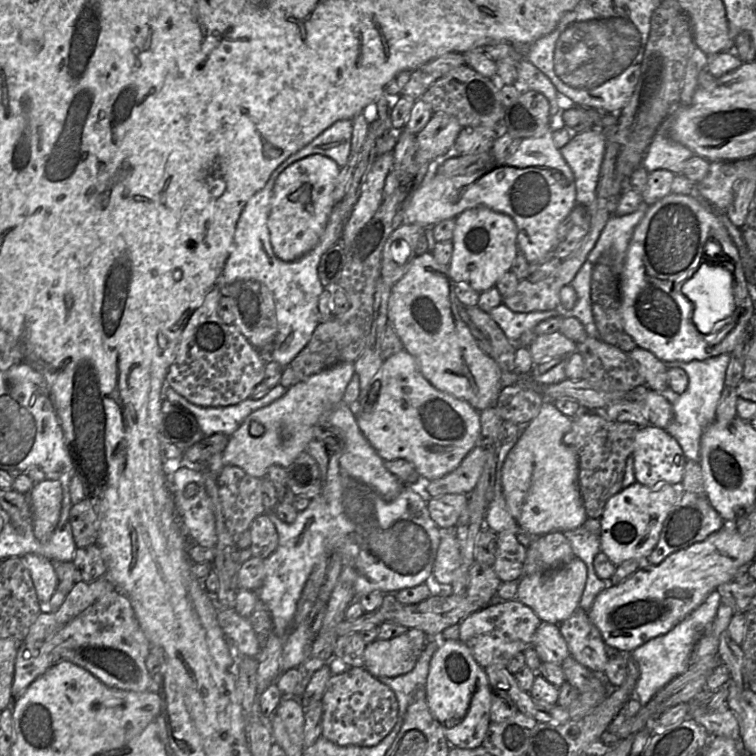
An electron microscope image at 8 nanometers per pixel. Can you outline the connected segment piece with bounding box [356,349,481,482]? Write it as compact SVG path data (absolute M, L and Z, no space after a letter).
M405 349L383 361L373 378L366 402L356 417L362 434L383 460L408 460L424 482L438 479L455 470L477 445L481 430L480 412L468 402L436 389L423 376L416 359Z

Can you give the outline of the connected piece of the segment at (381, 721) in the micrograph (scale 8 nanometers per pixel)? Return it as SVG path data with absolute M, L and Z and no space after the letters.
M351 667L343 673L332 675L321 703L321 736L340 746L375 746L391 732L398 720L395 693L364 667Z

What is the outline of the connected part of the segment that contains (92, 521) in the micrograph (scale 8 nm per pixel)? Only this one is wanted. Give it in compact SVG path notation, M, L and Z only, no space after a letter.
M87 498L72 504L70 524L77 548L97 544L97 516Z

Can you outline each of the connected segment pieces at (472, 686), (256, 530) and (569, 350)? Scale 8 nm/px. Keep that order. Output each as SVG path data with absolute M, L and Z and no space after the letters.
M459 639L439 642L430 661L426 701L430 712L441 724L450 746L475 749L482 745L491 723L491 687L484 668Z
M268 514L258 516L250 525L252 557L267 559L276 550L279 537L278 532Z
M556 331L536 336L528 348L534 365L537 365L559 356L570 356L577 350L577 344L560 331Z

